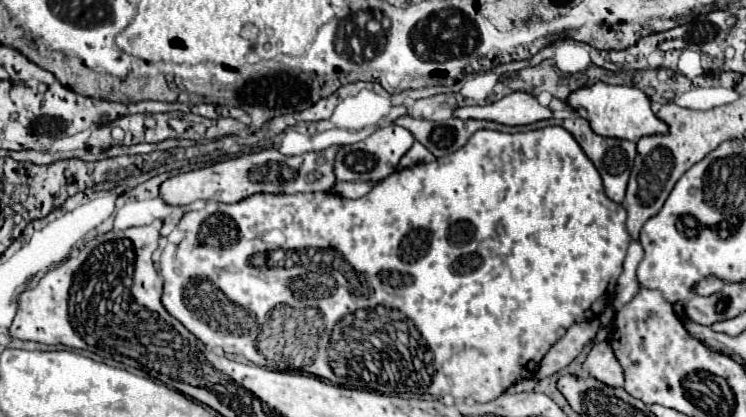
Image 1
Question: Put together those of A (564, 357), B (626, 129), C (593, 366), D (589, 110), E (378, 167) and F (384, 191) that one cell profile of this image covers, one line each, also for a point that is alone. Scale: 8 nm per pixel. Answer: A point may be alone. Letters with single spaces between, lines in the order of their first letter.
A
B D
C
E
F

